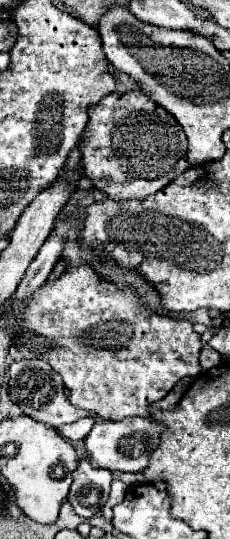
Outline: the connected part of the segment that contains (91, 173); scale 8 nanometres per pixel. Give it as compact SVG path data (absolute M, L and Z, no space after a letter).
M142 91L110 93L96 105L90 105L88 113L88 125L78 143L82 173L110 199L144 199L164 189L176 175L190 167L182 127Z

